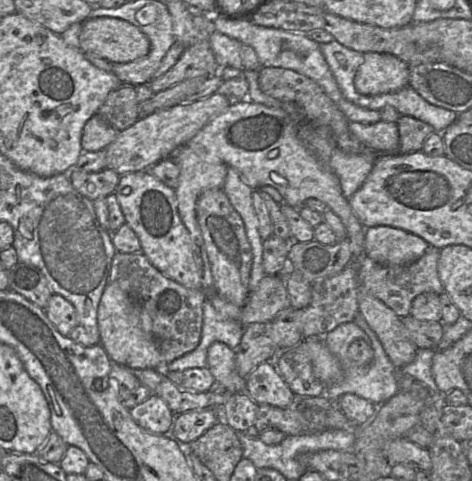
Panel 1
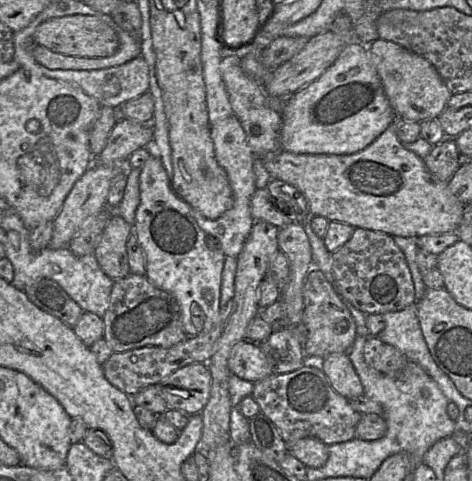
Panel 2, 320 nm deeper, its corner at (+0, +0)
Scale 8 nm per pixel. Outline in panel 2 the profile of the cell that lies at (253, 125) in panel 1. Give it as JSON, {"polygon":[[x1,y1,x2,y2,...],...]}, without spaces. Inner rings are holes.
{"polygon":[[347,45,336,61,314,82,284,98,281,112,281,149,295,154,351,155,367,148,395,120,395,114,384,93,375,69,369,45]]}

